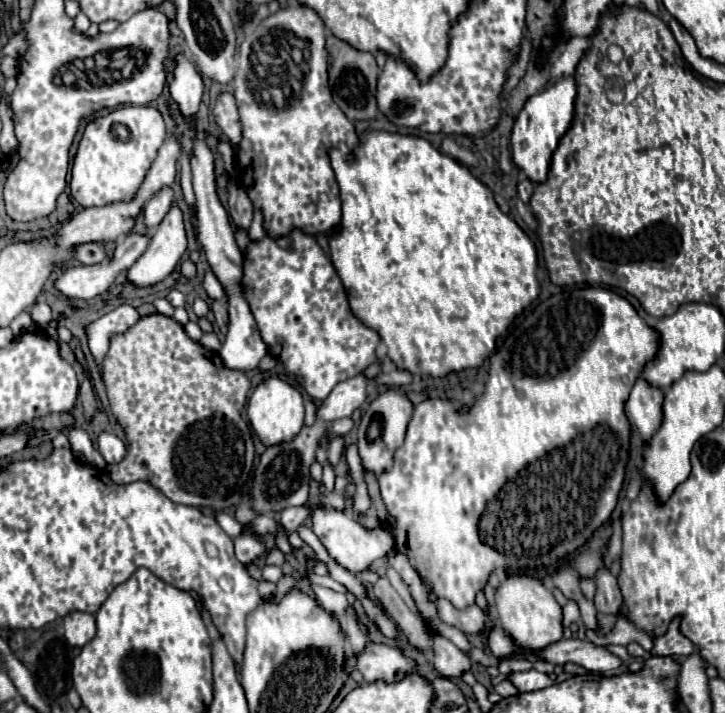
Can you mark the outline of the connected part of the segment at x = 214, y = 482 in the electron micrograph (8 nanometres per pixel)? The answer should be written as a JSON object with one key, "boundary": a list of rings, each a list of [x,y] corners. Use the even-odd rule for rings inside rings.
{"boundary":[[[147,315],[147,317],[141,317],[133,327],[129,327],[125,333],[119,333],[111,339],[111,347],[109,347],[109,353],[103,361],[103,379],[105,379],[105,387],[107,387],[107,397],[109,397],[109,403],[111,403],[111,411],[113,415],[117,417],[117,421],[121,423],[121,427],[125,429],[127,433],[127,439],[129,439],[129,449],[127,449],[127,455],[121,463],[117,465],[109,465],[107,471],[111,475],[111,479],[115,483],[133,483],[133,481],[147,481],[151,483],[153,487],[157,487],[165,497],[169,497],[173,503],[181,503],[181,505],[193,505],[193,507],[199,507],[203,511],[221,511],[221,509],[227,509],[227,507],[233,507],[237,505],[237,501],[241,499],[243,491],[245,491],[245,483],[251,475],[251,469],[253,469],[253,437],[251,437],[251,431],[249,431],[249,425],[247,421],[243,419],[241,411],[247,403],[247,393],[249,393],[249,379],[245,377],[243,371],[237,371],[237,369],[229,369],[225,367],[223,359],[219,357],[219,353],[215,351],[209,351],[205,349],[201,343],[195,343],[193,339],[189,339],[189,335],[185,333],[185,329],[173,321],[171,317],[165,317],[165,315]]]}

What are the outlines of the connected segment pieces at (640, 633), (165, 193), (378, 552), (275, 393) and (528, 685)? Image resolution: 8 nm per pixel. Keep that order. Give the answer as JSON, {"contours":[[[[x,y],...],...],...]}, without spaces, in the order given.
{"contours":[[[[621,615],[617,619],[617,623],[615,623],[615,627],[613,627],[611,633],[607,633],[607,635],[601,637],[595,631],[587,629],[585,635],[595,645],[609,645],[609,643],[613,643],[613,645],[629,645],[631,641],[637,641],[645,651],[651,651],[651,647],[653,647],[653,641],[651,641],[649,633],[643,631],[643,629],[639,629],[639,627],[635,627],[635,623],[631,623],[625,615]]],[[[163,187],[157,195],[153,195],[153,199],[143,209],[147,229],[157,227],[163,221],[163,217],[167,215],[167,211],[171,209],[171,205],[173,205],[173,189],[171,187]]],[[[315,507],[313,509],[313,531],[325,545],[327,553],[351,573],[367,571],[373,561],[385,557],[393,549],[393,539],[385,529],[365,529],[353,517],[347,517],[341,511],[329,511],[323,507]]],[[[267,377],[251,393],[247,415],[257,437],[265,445],[277,445],[277,443],[293,439],[301,431],[305,419],[304,400],[299,389],[295,389],[293,385],[281,381],[279,377]]],[[[529,669],[529,671],[513,671],[513,673],[509,673],[509,681],[519,691],[537,691],[537,689],[545,689],[545,687],[553,685],[553,681],[549,679],[549,675],[539,673],[535,669]]]]}

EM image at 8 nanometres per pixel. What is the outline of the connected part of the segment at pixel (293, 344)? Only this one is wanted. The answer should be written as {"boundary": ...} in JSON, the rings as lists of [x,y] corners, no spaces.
{"boundary":[[[299,229],[291,233],[291,241],[291,249],[279,247],[277,241],[269,235],[265,235],[265,239],[259,243],[249,243],[249,251],[243,259],[243,287],[261,337],[269,345],[271,355],[281,359],[287,371],[295,373],[303,381],[305,391],[315,401],[323,401],[337,383],[359,375],[367,365],[375,361],[379,335],[373,329],[365,327],[355,315],[351,315],[343,283],[331,259],[317,245],[317,241],[311,235],[301,233]]]}

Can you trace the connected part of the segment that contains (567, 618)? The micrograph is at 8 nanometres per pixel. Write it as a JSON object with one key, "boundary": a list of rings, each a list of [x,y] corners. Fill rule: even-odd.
{"boundary":[[[567,601],[563,607],[563,627],[569,627],[573,621],[579,621],[579,607],[575,601]]]}

